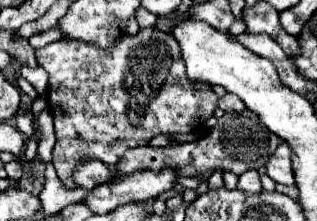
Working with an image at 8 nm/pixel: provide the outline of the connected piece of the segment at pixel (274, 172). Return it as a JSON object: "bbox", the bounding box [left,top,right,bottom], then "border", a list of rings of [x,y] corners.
{"bbox":[266,143,296,187],"border":[[[282,143],[272,153],[272,157],[266,163],[266,173],[276,183],[282,183],[282,185],[288,185],[288,187],[296,185],[296,181],[294,181],[294,167],[292,167],[292,149],[286,143]]]}

